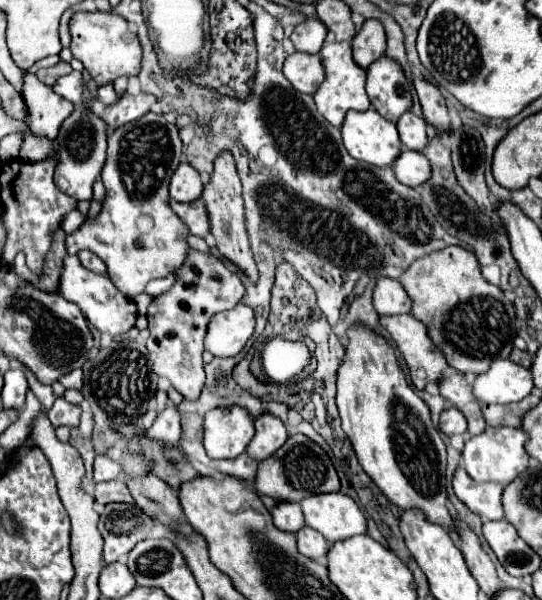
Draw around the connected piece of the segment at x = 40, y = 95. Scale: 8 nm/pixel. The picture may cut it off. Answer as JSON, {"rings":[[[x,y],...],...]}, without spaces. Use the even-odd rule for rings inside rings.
{"rings":[[[23,71],[23,97],[29,107],[29,127],[35,135],[49,139],[57,137],[61,121],[73,111],[73,103],[55,95],[55,91],[43,85],[33,73]]]}

